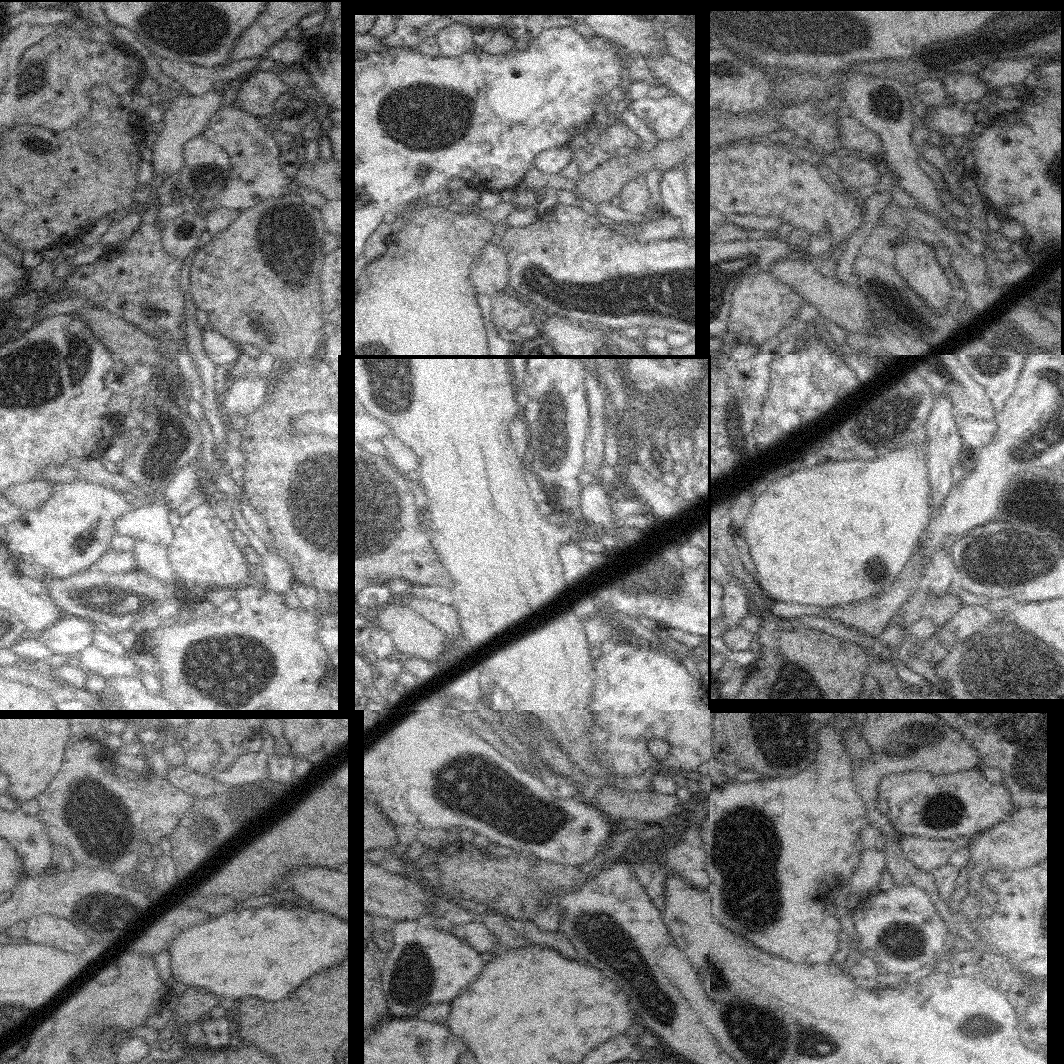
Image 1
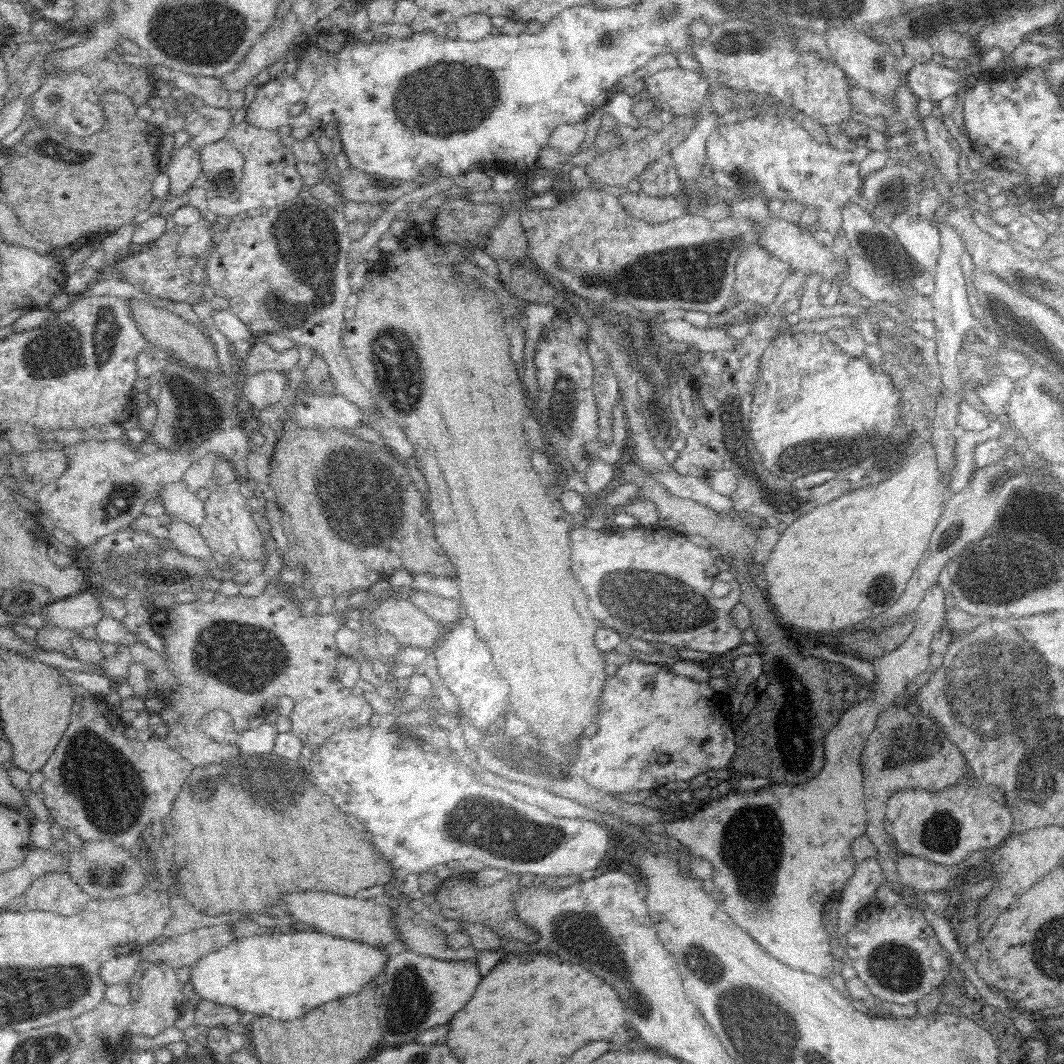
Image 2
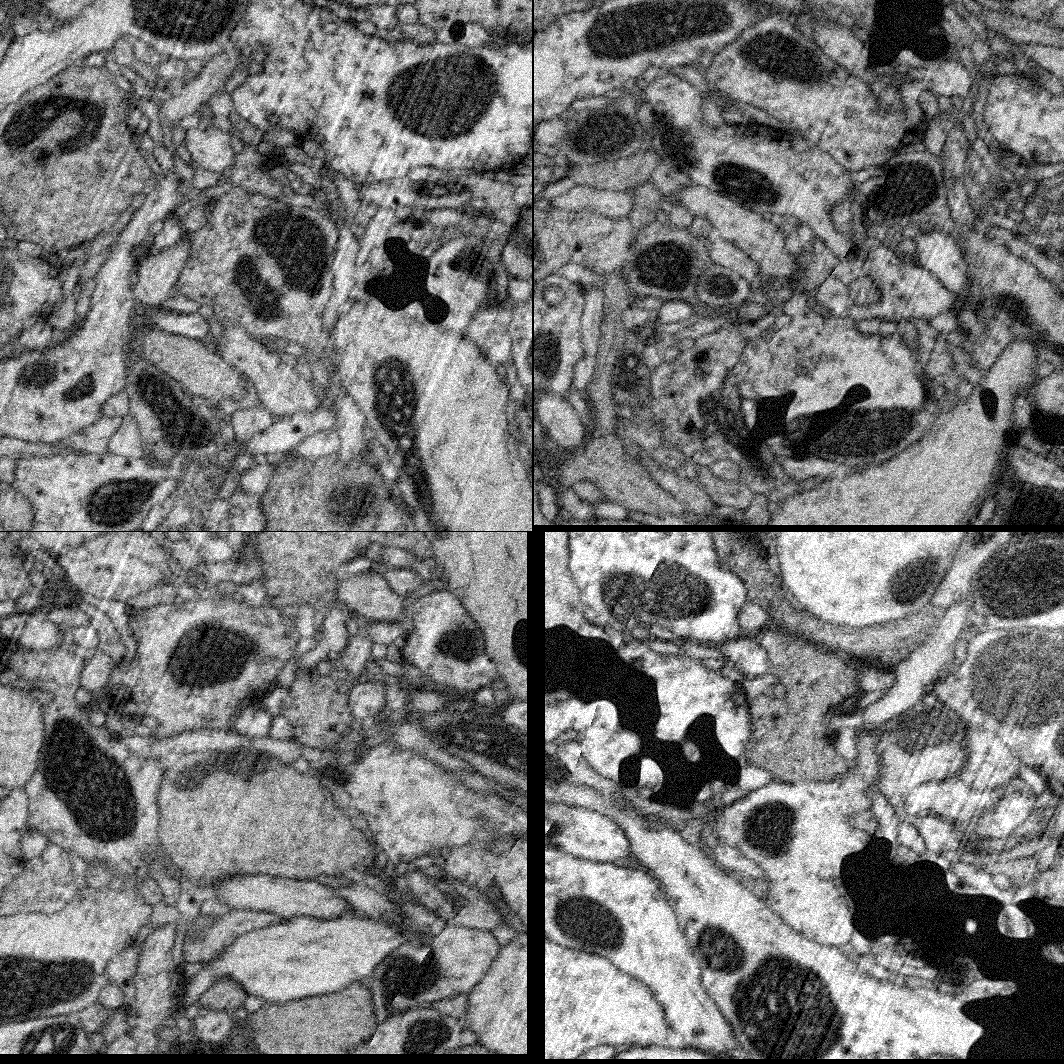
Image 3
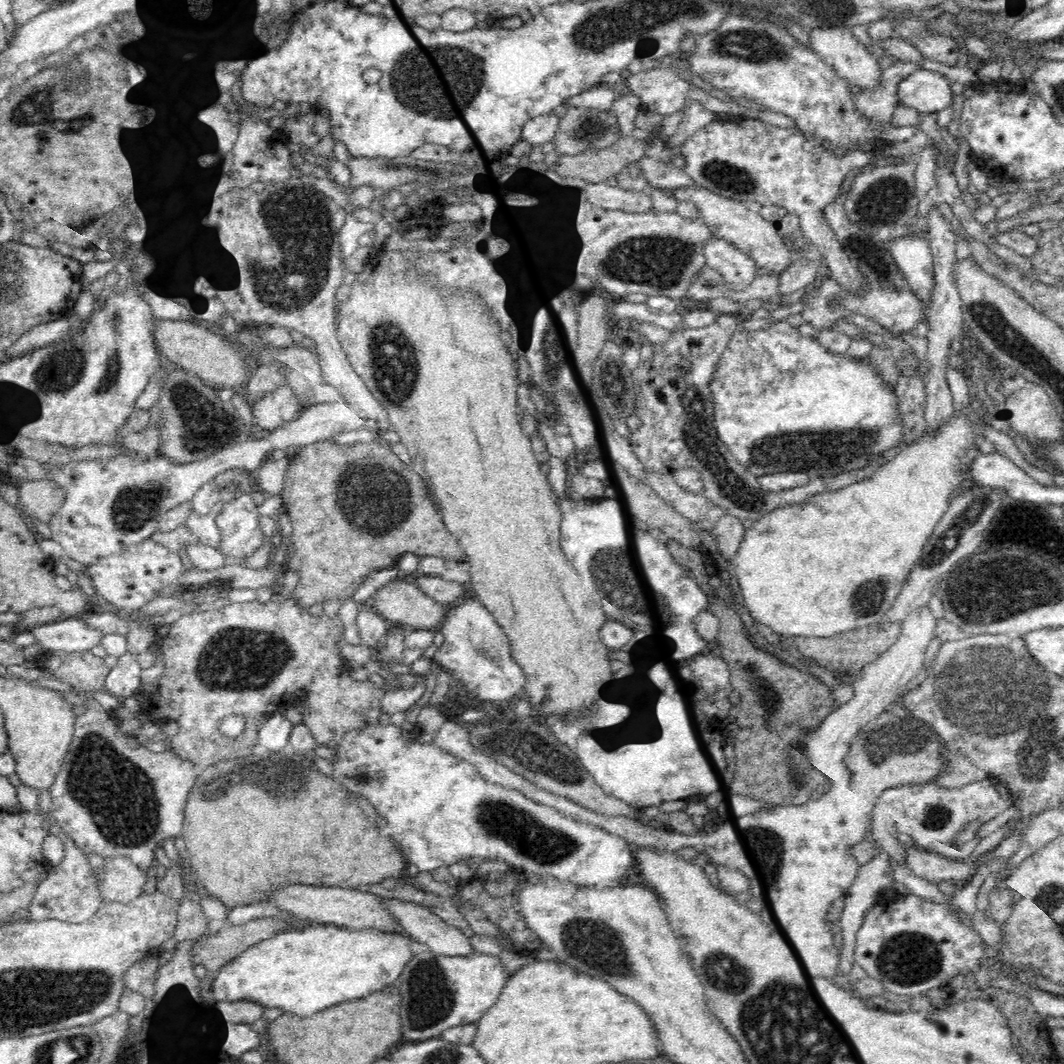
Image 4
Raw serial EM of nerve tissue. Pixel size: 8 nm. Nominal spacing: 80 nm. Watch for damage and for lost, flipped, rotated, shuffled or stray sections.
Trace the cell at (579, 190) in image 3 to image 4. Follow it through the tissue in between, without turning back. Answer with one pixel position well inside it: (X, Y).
(605, 196)

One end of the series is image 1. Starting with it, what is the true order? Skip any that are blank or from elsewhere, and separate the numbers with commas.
1, 2, 4, 3

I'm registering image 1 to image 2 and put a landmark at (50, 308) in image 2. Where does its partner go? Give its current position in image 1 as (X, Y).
(24, 324)

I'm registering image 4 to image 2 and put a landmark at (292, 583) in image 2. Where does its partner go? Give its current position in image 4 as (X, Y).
(303, 581)

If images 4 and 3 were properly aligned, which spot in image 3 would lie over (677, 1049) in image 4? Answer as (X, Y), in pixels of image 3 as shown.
(677, 1029)

